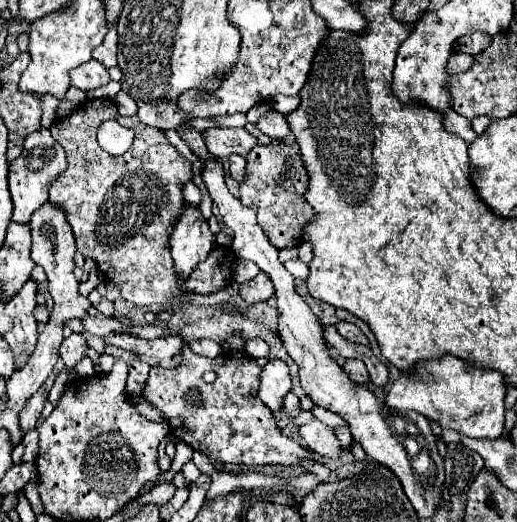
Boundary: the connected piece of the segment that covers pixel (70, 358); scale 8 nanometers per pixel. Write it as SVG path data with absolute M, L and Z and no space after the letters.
M71 334L69 338L63 340L59 354L61 354L61 360L65 362L65 366L71 374L77 374L75 373L77 372L75 366L87 356L87 348L89 348L87 340L81 334Z

